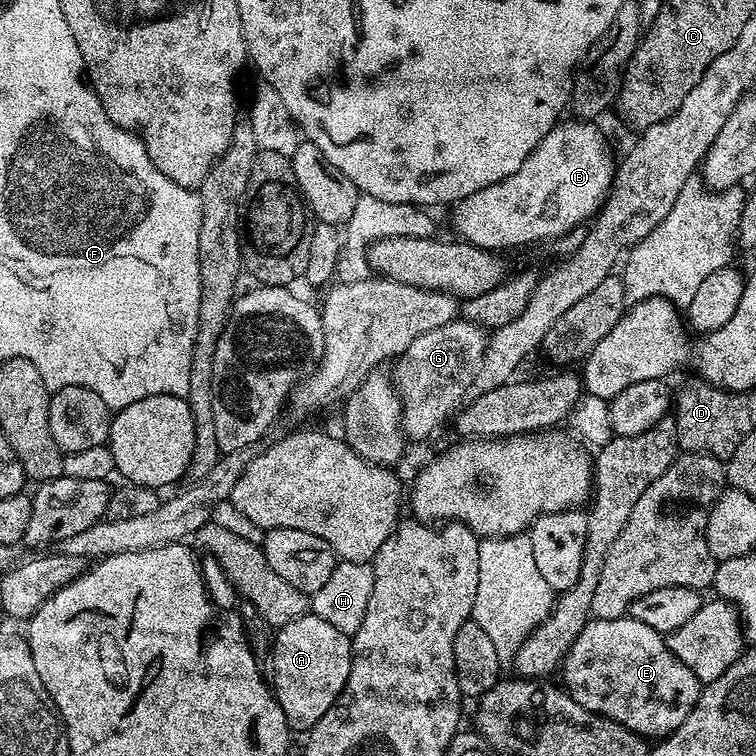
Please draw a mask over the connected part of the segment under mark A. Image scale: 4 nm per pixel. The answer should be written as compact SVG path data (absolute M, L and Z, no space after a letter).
M305 614L278 629L272 641L270 684L293 733L311 732L318 718L322 718L322 714L334 706L346 686L346 678L350 678L351 665L350 637L342 634L342 630L334 630L330 622L322 622L322 618Z

